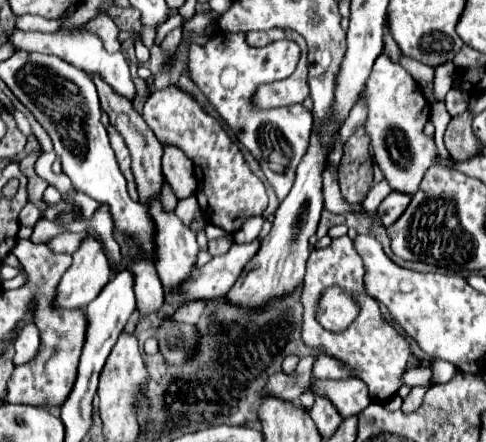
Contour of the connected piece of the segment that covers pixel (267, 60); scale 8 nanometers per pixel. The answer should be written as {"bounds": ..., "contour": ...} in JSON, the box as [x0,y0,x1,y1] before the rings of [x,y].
{"bounds":[188,30,312,202],"contour":[[[218,30],[204,46],[192,44],[188,60],[192,82],[236,134],[238,142],[258,160],[268,184],[276,192],[278,202],[282,202],[290,192],[296,176],[296,166],[308,148],[312,112],[300,104],[282,110],[254,110],[248,104],[248,94],[254,94],[254,90],[264,82],[280,80],[280,74],[292,74],[298,58],[300,48],[290,40],[278,40],[264,48],[254,48],[246,42],[246,34]]]}

